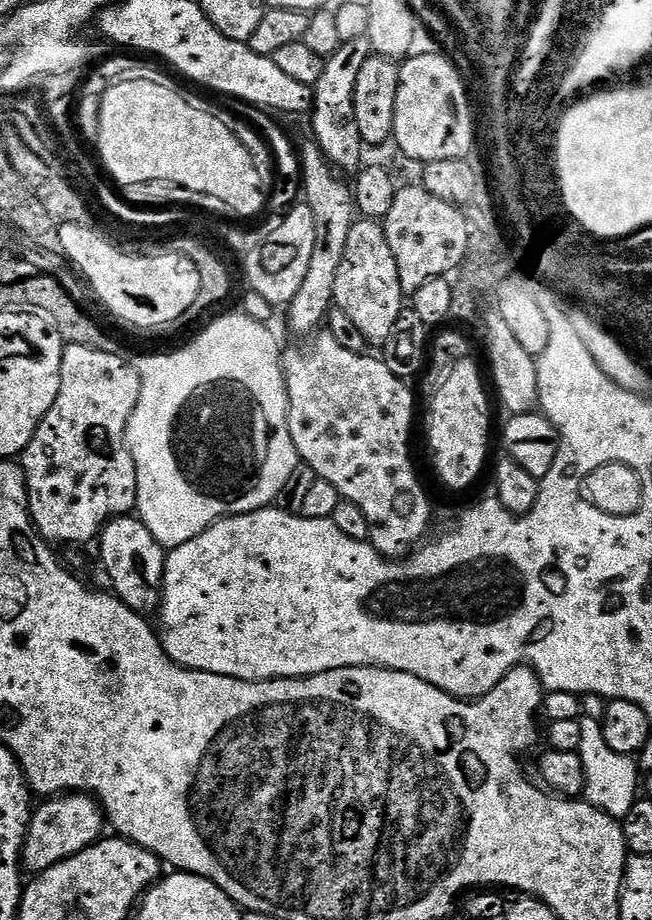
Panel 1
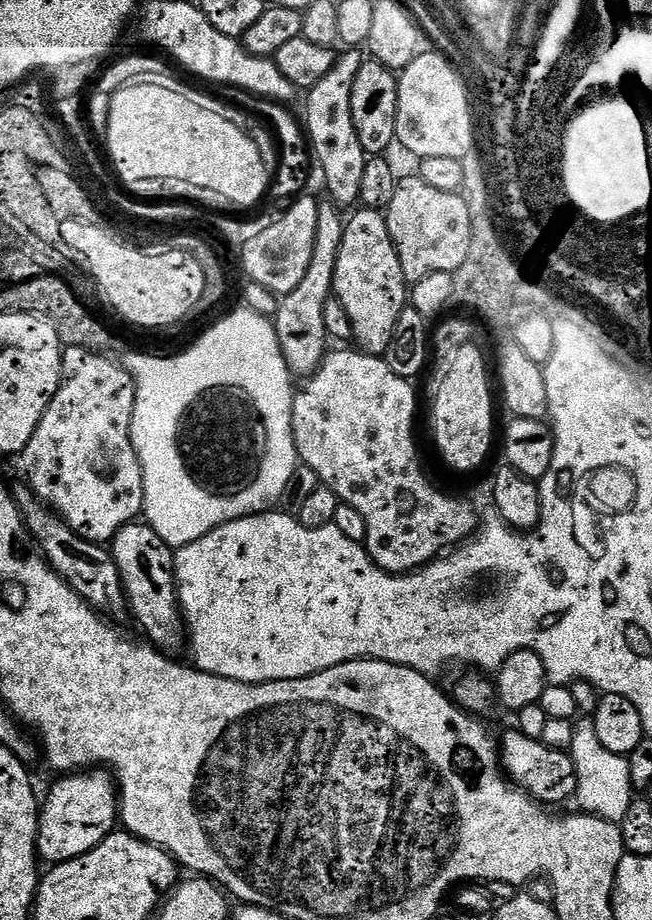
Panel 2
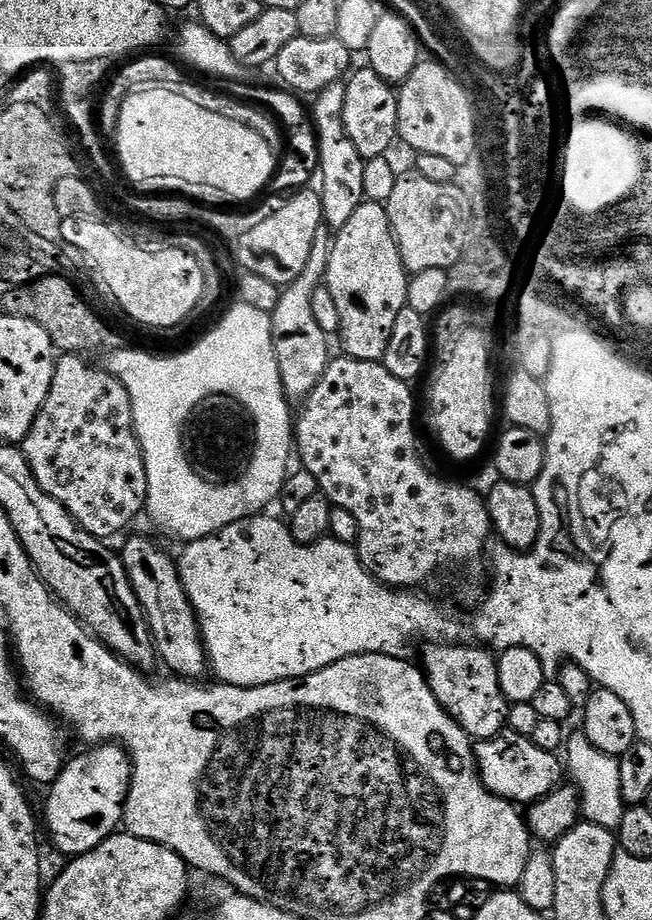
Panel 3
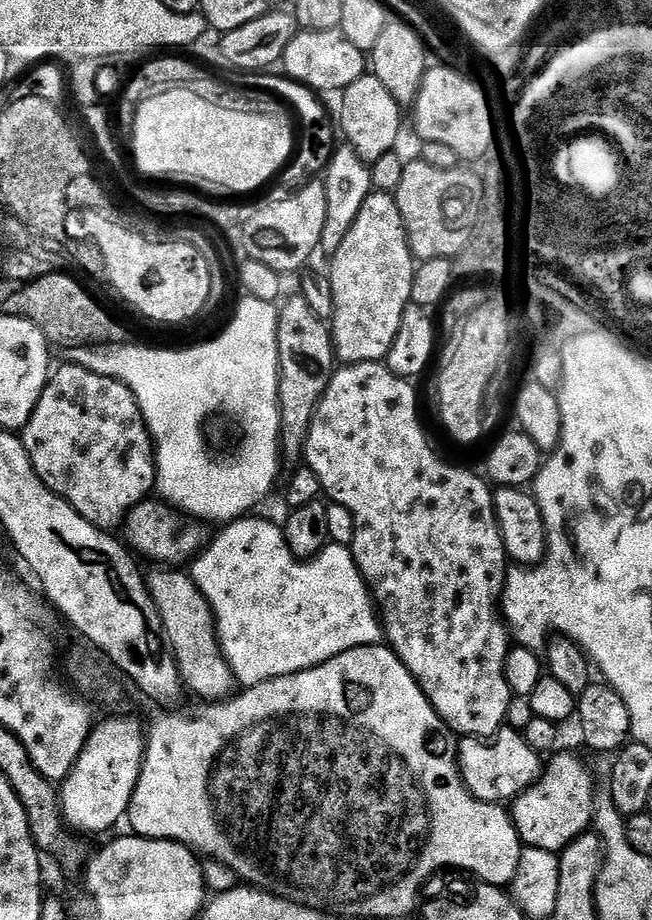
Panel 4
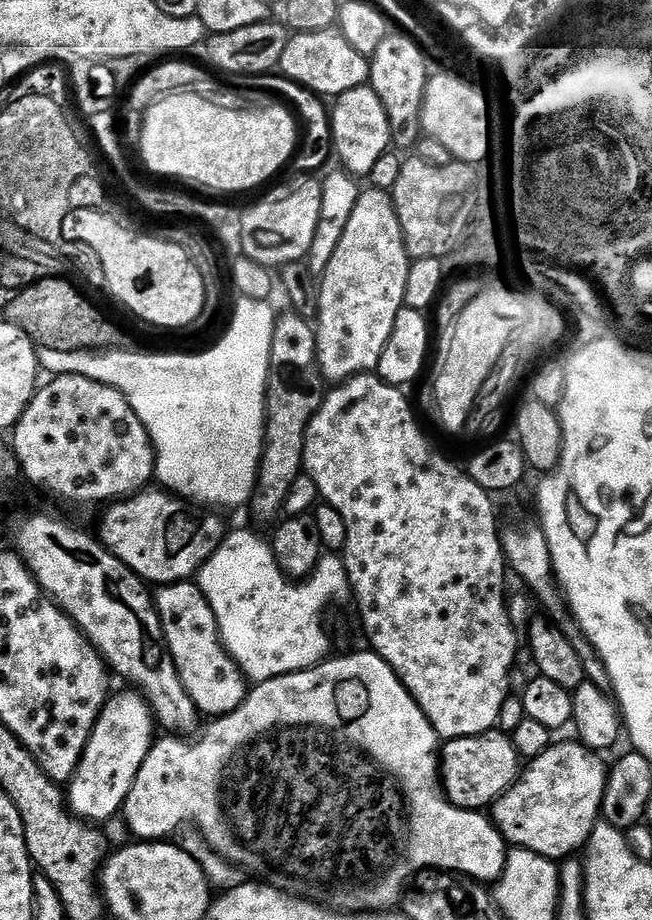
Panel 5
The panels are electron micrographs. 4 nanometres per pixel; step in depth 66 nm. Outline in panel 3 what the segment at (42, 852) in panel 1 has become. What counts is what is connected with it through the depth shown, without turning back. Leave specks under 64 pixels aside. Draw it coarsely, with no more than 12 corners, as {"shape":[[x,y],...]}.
{"shape":[[115,742],[73,755],[43,827],[64,858],[121,827],[132,760]]}

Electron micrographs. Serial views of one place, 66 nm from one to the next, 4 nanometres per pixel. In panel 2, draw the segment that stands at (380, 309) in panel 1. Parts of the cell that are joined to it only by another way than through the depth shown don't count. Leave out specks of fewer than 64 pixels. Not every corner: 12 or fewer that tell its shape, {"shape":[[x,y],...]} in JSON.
{"shape":[[385,213],[347,217],[332,291],[383,357],[410,288]]}

